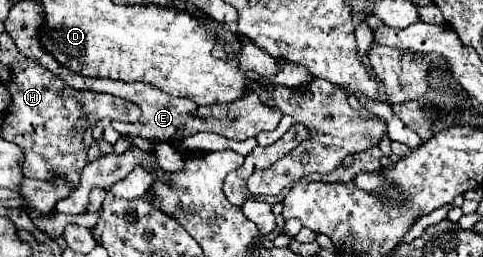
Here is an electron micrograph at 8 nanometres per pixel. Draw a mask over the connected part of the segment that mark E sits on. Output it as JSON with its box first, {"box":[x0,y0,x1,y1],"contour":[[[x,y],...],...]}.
{"box":[54,65,282,143],"contour":[[[58,65],[54,69],[54,73],[70,87],[74,89],[88,89],[88,91],[98,91],[98,93],[110,93],[122,99],[128,99],[132,103],[136,103],[142,109],[142,119],[138,121],[142,125],[142,133],[138,131],[122,131],[120,135],[124,137],[144,137],[150,141],[158,141],[158,143],[174,143],[180,141],[184,137],[190,137],[194,133],[200,131],[210,131],[210,133],[218,133],[224,135],[228,139],[234,141],[244,141],[248,137],[256,137],[262,131],[274,131],[276,125],[282,119],[282,113],[276,107],[268,107],[260,101],[260,97],[256,93],[246,93],[242,99],[230,103],[230,105],[208,105],[208,107],[198,107],[194,101],[188,101],[184,97],[170,97],[160,89],[152,89],[146,83],[124,83],[124,81],[112,81],[112,79],[90,79],[90,77],[82,77],[70,69],[64,69],[62,65]]]}

